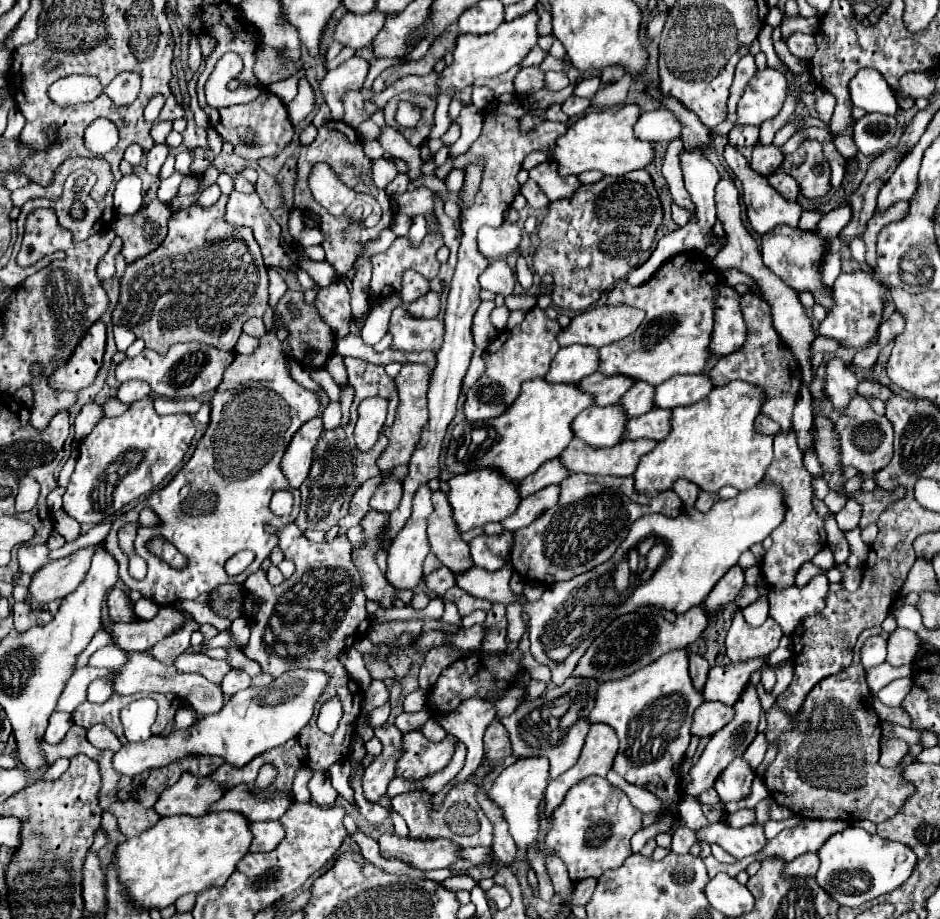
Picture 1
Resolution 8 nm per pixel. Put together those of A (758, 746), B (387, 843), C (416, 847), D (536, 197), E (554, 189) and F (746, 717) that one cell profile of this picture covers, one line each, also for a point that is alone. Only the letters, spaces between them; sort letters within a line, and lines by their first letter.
A
B C
D
E
F

